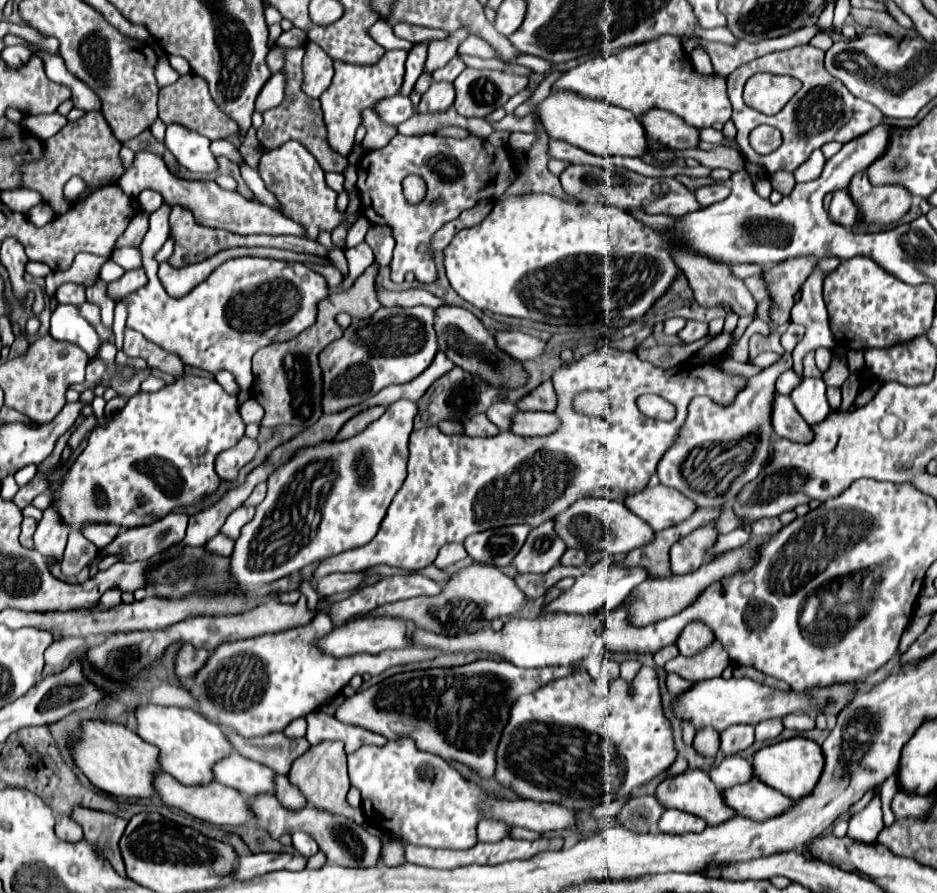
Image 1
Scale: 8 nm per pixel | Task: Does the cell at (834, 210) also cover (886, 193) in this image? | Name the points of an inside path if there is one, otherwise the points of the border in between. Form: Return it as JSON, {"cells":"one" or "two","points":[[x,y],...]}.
{"cells":"two","points":[[847,188],[850,192],[851,198],[853,198],[853,200],[857,203],[858,209],[860,210],[860,215],[862,216],[861,222]]}

